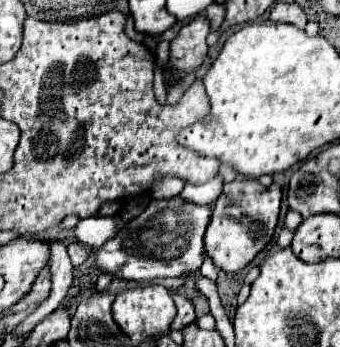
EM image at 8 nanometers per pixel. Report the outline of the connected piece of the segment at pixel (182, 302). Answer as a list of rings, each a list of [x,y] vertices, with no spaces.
[[[173,295],[173,299],[177,305],[177,315],[175,315],[169,331],[183,331],[189,323],[193,323],[197,319],[195,311],[193,311],[193,303],[183,295]]]

